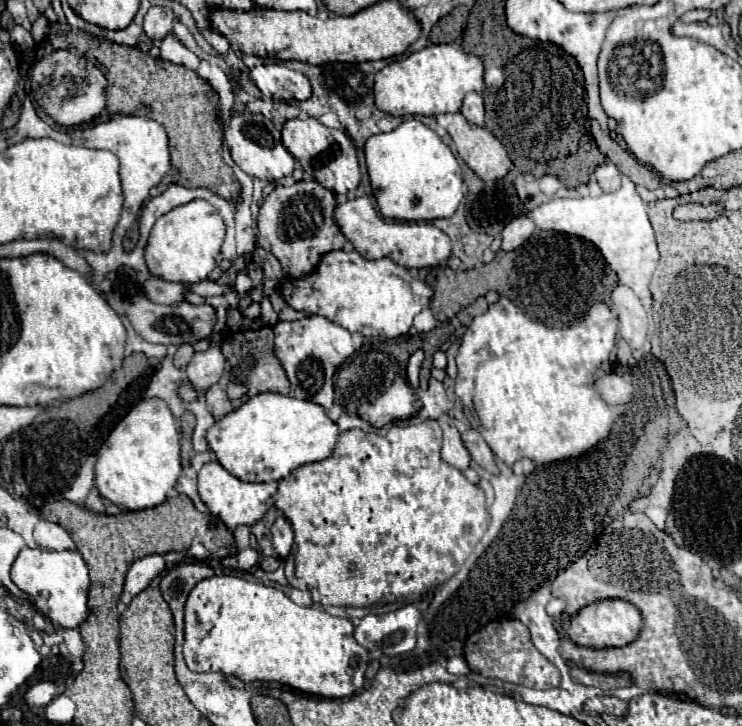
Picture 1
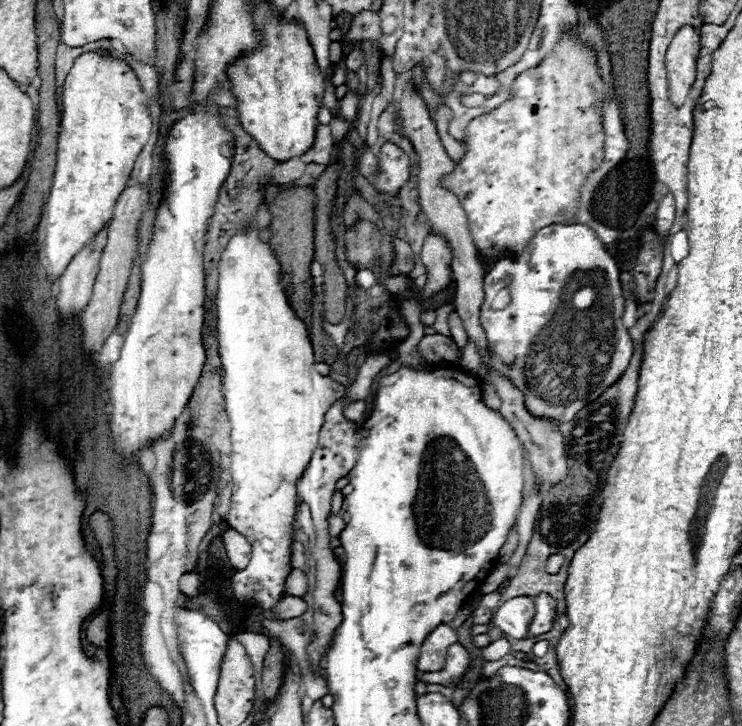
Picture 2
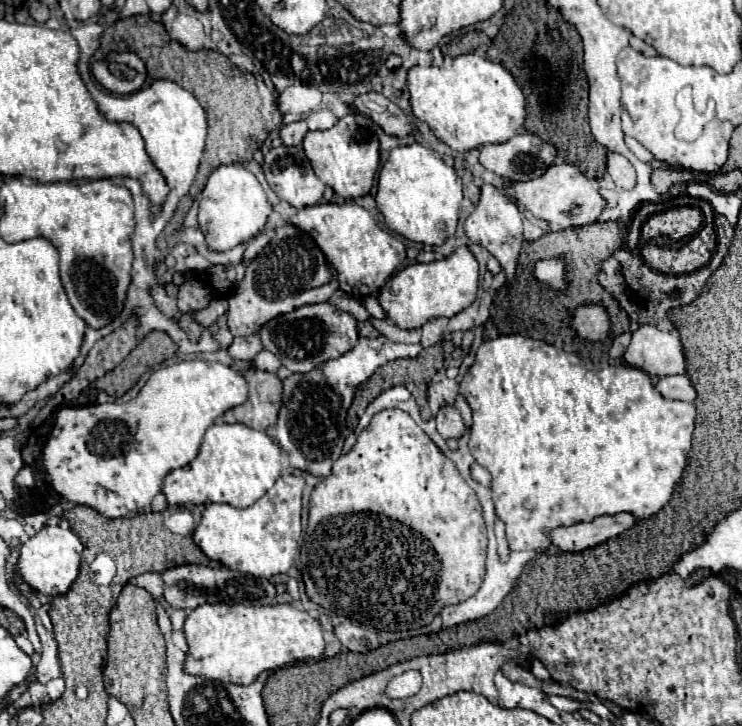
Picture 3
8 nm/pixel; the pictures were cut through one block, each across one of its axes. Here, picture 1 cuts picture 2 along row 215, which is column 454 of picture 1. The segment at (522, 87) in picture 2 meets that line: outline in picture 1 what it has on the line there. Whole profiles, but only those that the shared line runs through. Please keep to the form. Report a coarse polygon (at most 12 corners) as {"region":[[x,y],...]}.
{"region":[[436,420],[352,428],[282,478],[294,588],[431,599],[496,492]]}

